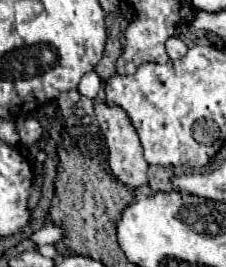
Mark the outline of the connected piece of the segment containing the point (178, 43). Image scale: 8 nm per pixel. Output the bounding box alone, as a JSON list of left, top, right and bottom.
[165,37,187,59]

